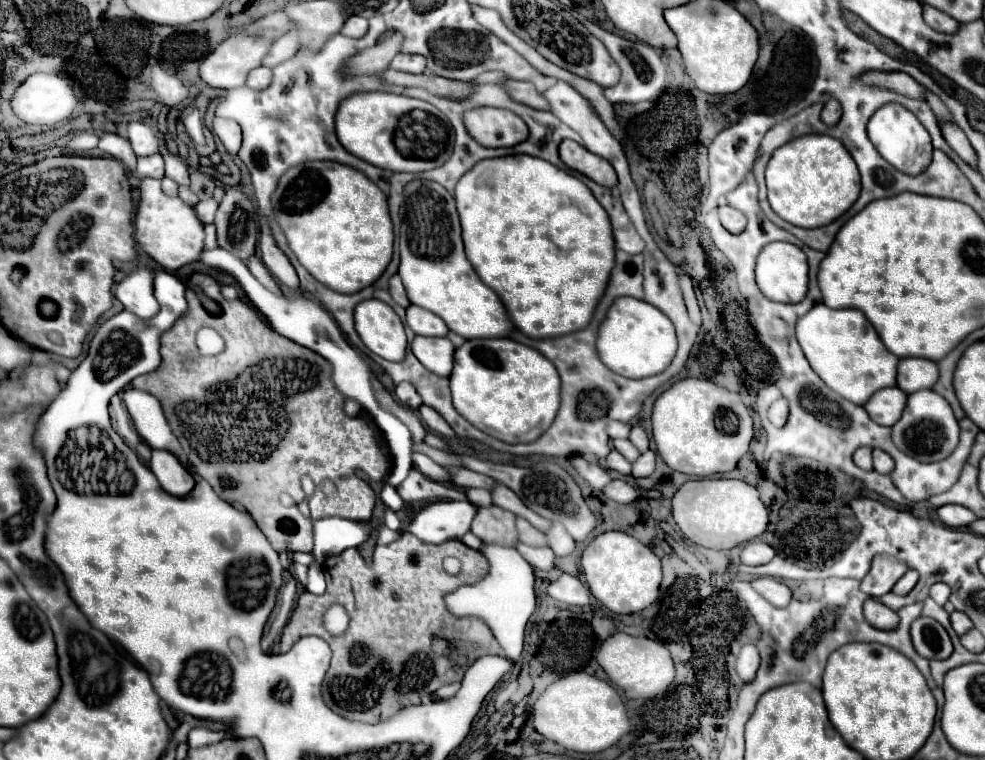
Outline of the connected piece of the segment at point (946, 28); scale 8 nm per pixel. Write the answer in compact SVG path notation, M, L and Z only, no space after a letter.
M923 5L923 19L935 31L955 33L955 29L959 29L959 21L955 21L953 17L949 17L947 13L943 13L943 11L939 11L939 9L931 7L931 5Z

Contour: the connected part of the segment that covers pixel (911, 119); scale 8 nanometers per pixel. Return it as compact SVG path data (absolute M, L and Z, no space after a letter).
M889 103L889 105L881 107L871 117L871 121L867 125L867 133L869 133L871 143L877 147L877 151L885 157L885 161L889 161L901 173L919 175L919 173L923 173L923 169L929 167L931 157L933 157L931 137L923 129L923 125L917 121L917 117L911 111L907 111L903 105Z

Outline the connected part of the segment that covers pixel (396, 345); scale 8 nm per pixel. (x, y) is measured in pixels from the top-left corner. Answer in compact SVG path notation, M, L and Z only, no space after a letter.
M377 299L361 301L355 307L355 329L371 353L387 361L403 361L407 337L401 319L389 305Z

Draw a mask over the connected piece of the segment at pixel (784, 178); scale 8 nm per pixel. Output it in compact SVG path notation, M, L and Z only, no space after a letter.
M801 135L779 147L769 159L767 191L771 209L797 227L823 227L843 215L859 197L859 171L845 145L829 135Z

